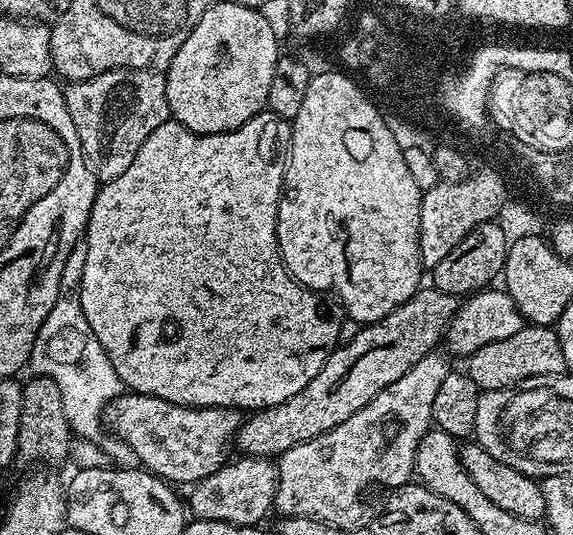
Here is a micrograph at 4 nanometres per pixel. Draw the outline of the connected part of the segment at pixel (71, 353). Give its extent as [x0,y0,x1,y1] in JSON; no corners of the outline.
[29,243,140,469]

